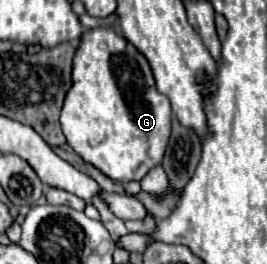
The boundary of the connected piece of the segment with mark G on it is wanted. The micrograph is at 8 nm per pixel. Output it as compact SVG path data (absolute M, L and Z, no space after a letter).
M112 27L86 29L74 53L72 87L66 93L64 107L60 113L60 123L68 145L84 161L90 161L110 179L118 183L126 183L132 179L140 181L154 165L160 165L170 137L170 121L170 101L166 95L158 93L146 57Z

